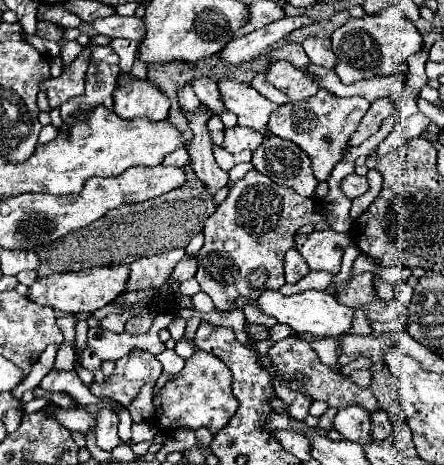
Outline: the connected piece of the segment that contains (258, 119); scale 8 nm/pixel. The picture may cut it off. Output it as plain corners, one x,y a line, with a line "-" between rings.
219,79
217,83
225,109
237,115
237,125
247,125
267,135
267,119
277,105
237,79

